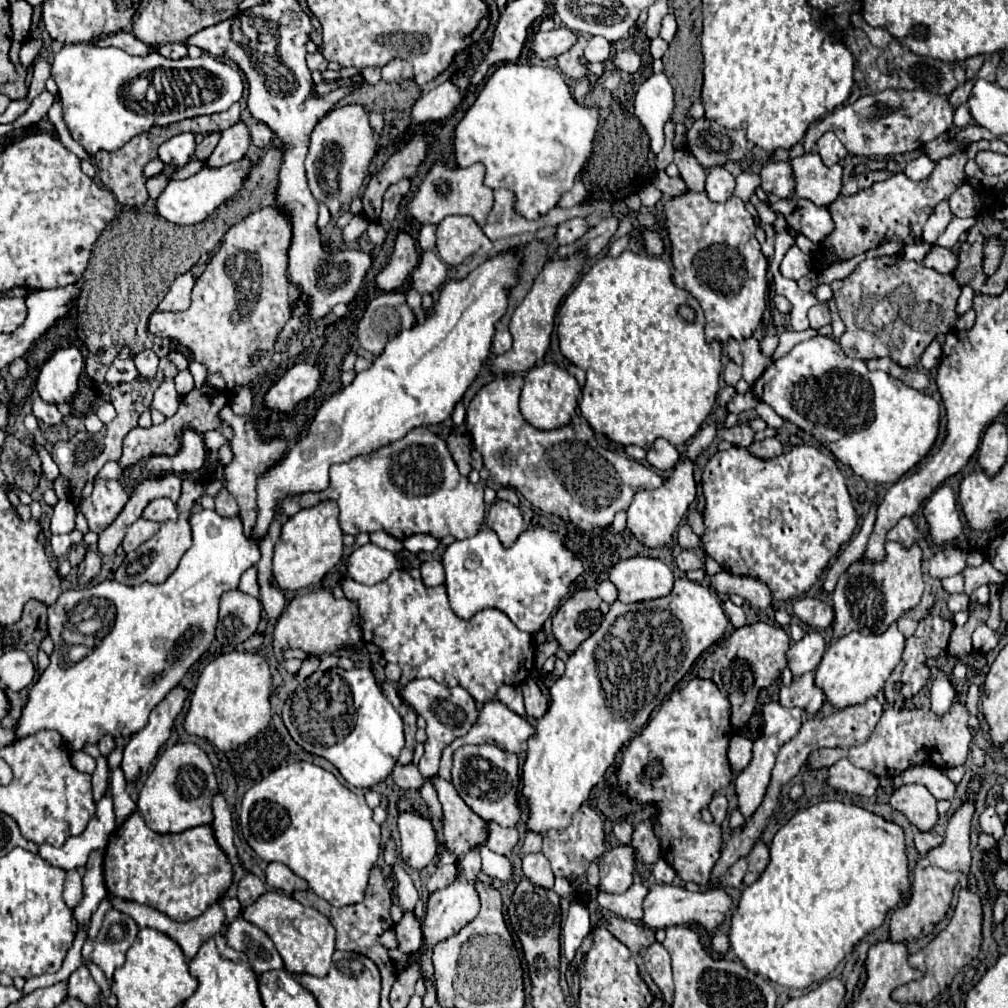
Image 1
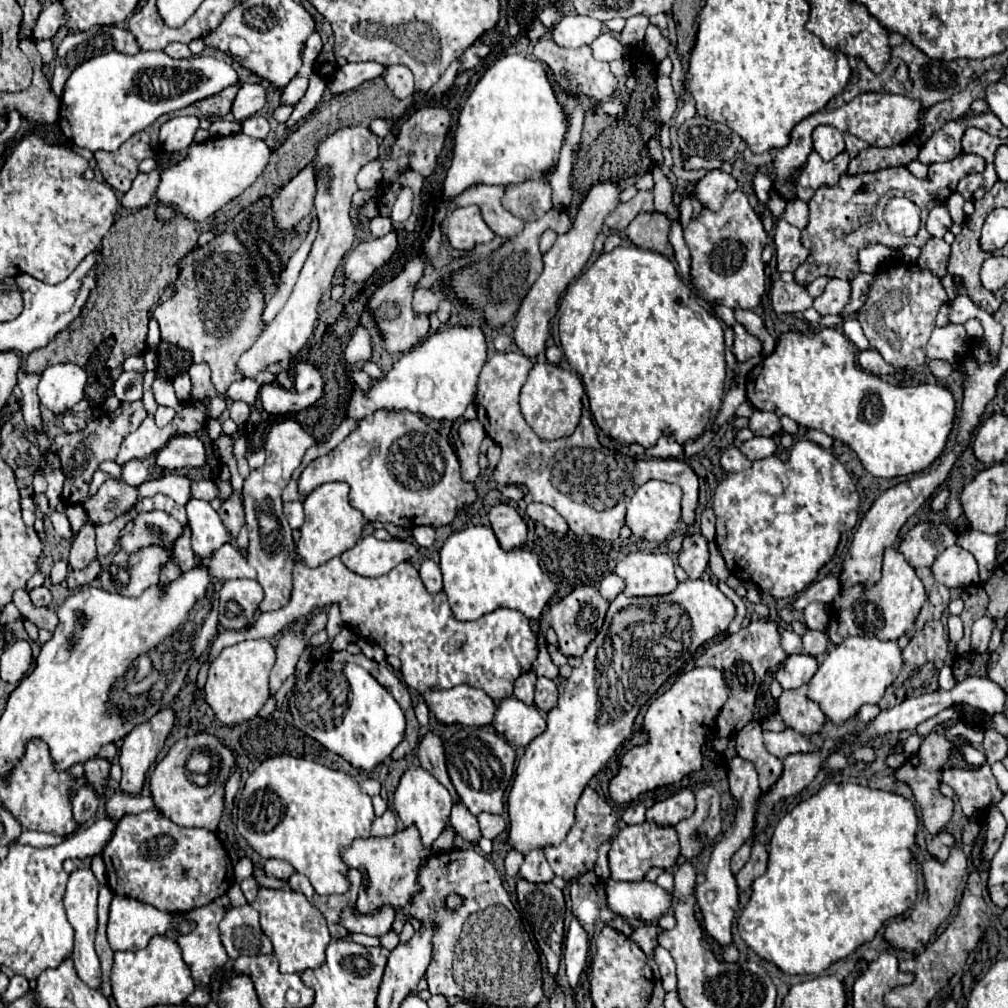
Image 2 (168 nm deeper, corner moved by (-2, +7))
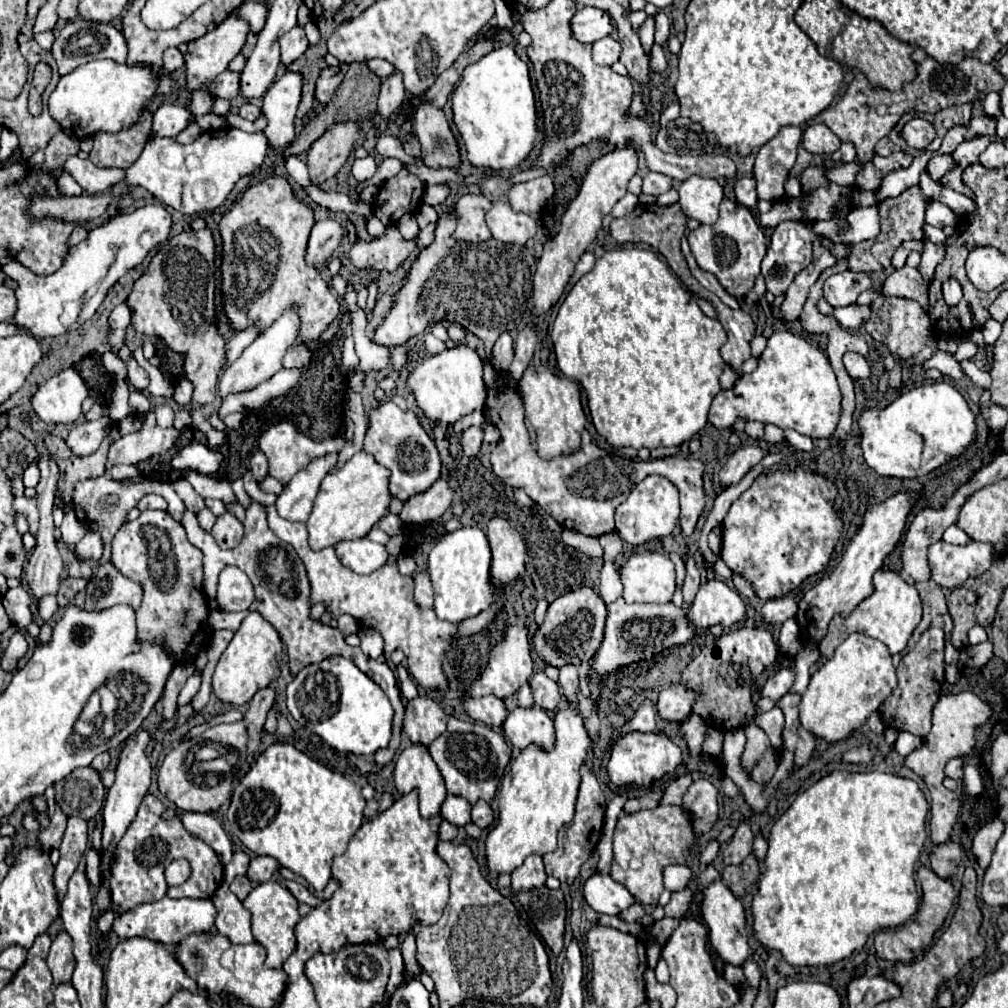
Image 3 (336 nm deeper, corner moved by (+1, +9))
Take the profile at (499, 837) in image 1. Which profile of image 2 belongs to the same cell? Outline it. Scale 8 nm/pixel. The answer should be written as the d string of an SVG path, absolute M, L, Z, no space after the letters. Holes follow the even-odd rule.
M480 813L478 815L478 823L480 823L480 831L484 837L494 839L496 835L500 835L506 829L506 821L502 815L492 815L492 813Z

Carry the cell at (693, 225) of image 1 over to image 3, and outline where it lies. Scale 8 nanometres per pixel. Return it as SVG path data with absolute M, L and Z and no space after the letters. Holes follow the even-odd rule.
M723 199L719 219L711 225L699 225L695 231L689 233L687 239L699 269L715 275L723 289L727 289L737 299L743 299L753 289L767 245L761 227L745 205L731 199Z

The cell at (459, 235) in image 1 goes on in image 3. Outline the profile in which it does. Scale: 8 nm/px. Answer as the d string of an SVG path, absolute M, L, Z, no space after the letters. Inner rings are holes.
M463 195L455 203L457 229L453 239L467 243L483 243L491 239L491 231L485 223L485 213L489 211L491 201L483 195Z

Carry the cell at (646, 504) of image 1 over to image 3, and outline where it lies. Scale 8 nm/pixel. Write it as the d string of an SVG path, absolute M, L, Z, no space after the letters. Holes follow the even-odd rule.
M661 475L645 477L631 491L627 501L621 503L615 511L615 531L629 545L641 545L645 541L671 535L677 521L679 521L679 493L677 493L677 487Z

